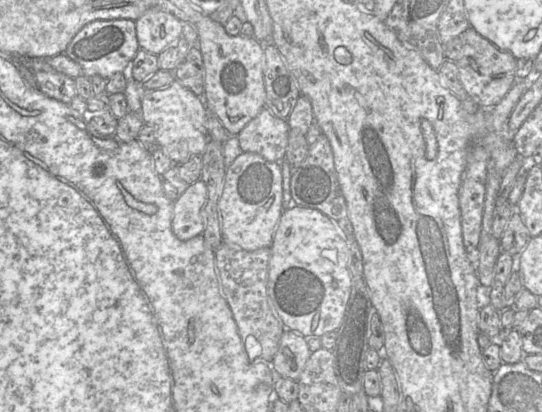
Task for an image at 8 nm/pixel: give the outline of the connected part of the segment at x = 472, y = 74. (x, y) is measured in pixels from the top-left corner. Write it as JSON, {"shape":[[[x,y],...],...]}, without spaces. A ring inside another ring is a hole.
{"shape":[[[472,27],[460,35],[465,35],[465,45],[462,56],[455,63],[464,91],[481,109],[492,108],[516,82],[516,58],[509,52],[497,48]]]}

